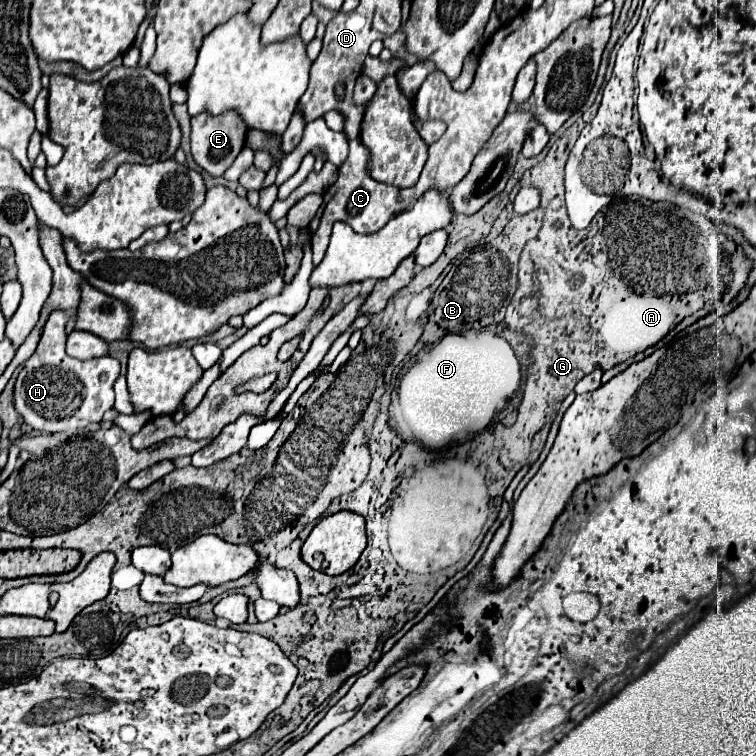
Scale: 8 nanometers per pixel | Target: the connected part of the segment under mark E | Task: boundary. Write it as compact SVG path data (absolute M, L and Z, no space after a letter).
M224 111L224 115L208 115L200 113L192 117L192 135L190 135L190 147L194 161L208 171L210 175L224 175L224 171L234 163L238 153L242 151L248 135L248 125L236 111Z

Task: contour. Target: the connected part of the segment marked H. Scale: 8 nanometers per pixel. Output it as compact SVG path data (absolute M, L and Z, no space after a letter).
M54 311L42 331L40 343L24 363L14 385L14 407L18 415L36 431L68 431L88 423L100 423L102 415L114 407L114 381L120 375L120 363L114 357L96 357L88 361L72 359L66 351L66 311Z

